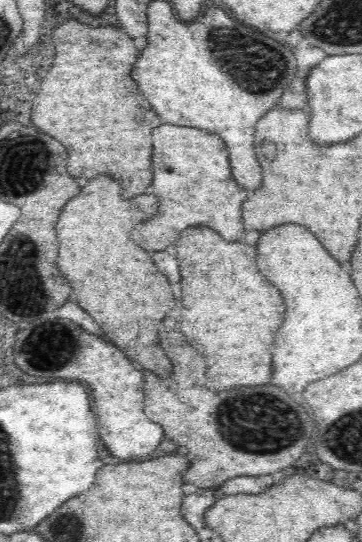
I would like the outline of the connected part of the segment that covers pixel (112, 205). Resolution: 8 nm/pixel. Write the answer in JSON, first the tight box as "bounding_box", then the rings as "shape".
{"bounding_box":[58,175,174,379],"shape":[[[98,175],[60,213],[58,265],[70,281],[78,305],[96,319],[114,346],[128,358],[142,361],[148,367],[146,372],[166,379],[173,366],[161,348],[160,327],[156,323],[174,307],[174,295],[168,279],[156,269],[148,253],[130,239],[140,219],[144,217],[142,221],[146,221],[156,215],[158,206],[154,195],[140,195],[138,201],[122,201],[120,185],[108,175]]]}

